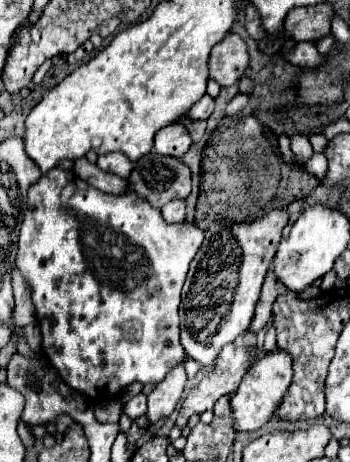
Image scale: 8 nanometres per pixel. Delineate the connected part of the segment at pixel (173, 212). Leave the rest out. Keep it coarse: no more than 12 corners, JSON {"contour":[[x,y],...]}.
{"contour":[[171,200],[161,208],[167,222],[185,220],[185,200]]}

